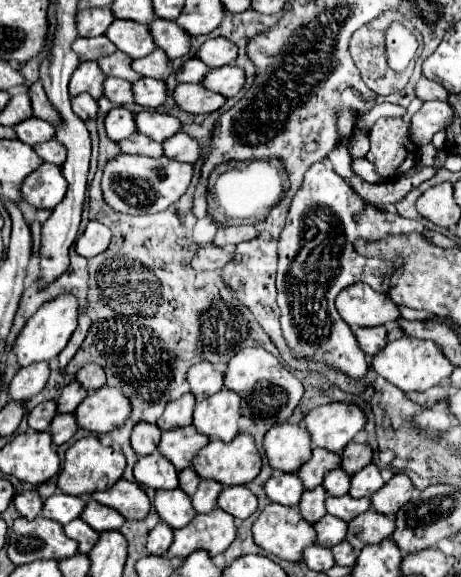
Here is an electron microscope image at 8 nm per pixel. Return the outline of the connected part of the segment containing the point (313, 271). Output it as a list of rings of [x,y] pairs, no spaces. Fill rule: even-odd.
[[[324,162],[314,164],[306,172],[304,184],[292,200],[278,244],[276,288],[278,306],[282,312],[280,324],[292,354],[296,358],[324,360],[352,378],[362,378],[368,370],[366,354],[362,352],[350,326],[340,318],[334,300],[354,282],[364,282],[372,290],[388,292],[386,276],[390,274],[392,264],[358,256],[352,250],[352,244],[360,234],[424,234],[424,230],[426,228],[420,222],[404,218],[390,208],[366,204],[330,166]],[[354,214],[358,214],[358,222],[352,218]],[[320,302],[326,302],[324,310],[320,308]]]

